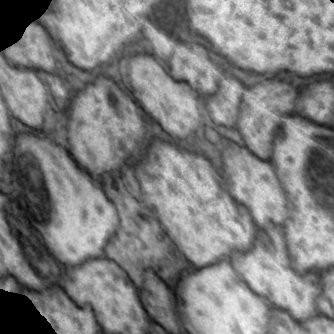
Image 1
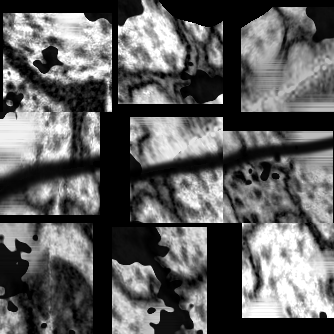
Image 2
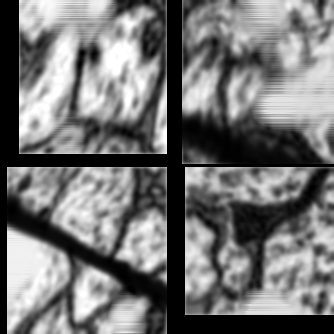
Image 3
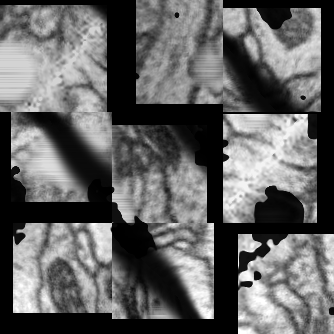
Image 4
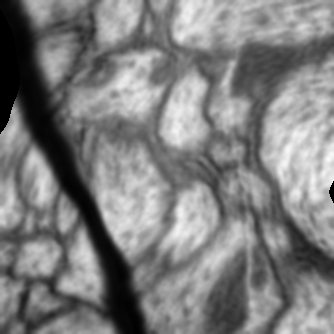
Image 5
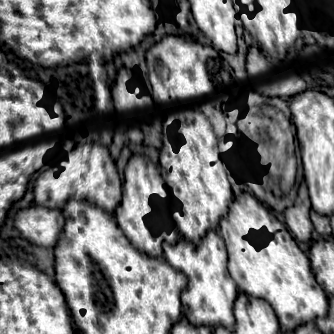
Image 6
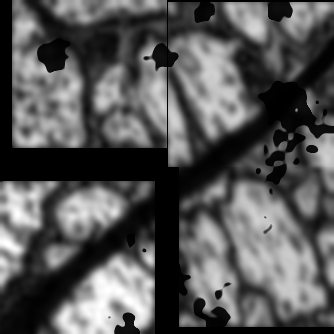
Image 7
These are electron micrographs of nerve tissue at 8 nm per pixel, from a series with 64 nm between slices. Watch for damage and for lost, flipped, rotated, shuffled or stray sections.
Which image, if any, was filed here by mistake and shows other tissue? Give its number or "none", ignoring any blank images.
4

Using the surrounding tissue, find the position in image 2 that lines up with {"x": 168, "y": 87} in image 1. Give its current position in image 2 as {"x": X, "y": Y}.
{"x": 159, "y": 135}

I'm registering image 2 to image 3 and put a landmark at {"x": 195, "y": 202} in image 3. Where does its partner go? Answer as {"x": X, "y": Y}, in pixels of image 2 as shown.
{"x": 144, "y": 76}

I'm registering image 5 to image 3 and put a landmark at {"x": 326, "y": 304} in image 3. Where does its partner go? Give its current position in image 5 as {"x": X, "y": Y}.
{"x": 333, "y": 136}

